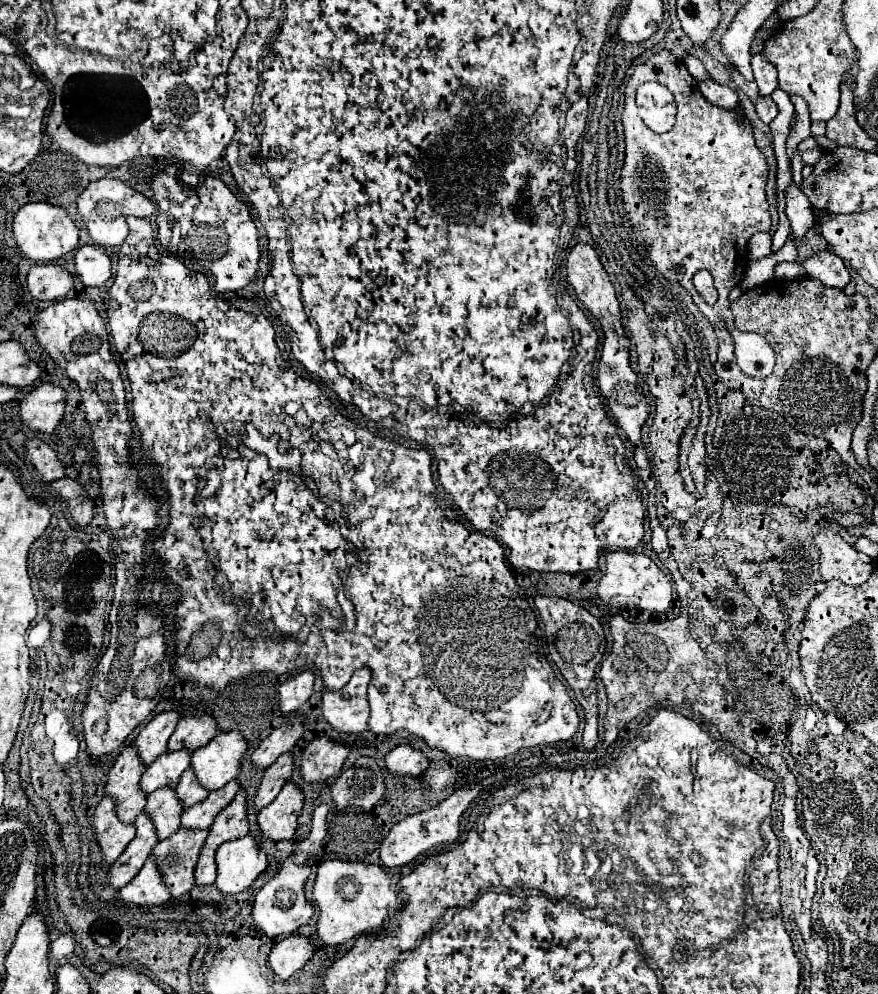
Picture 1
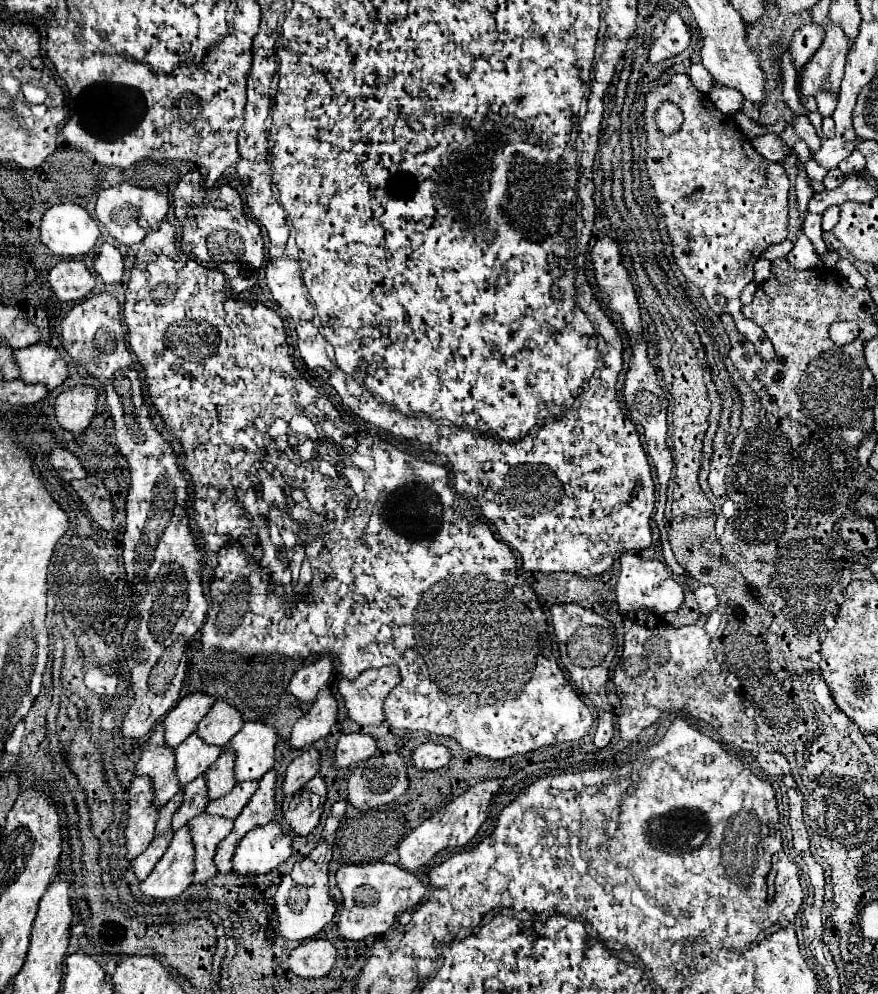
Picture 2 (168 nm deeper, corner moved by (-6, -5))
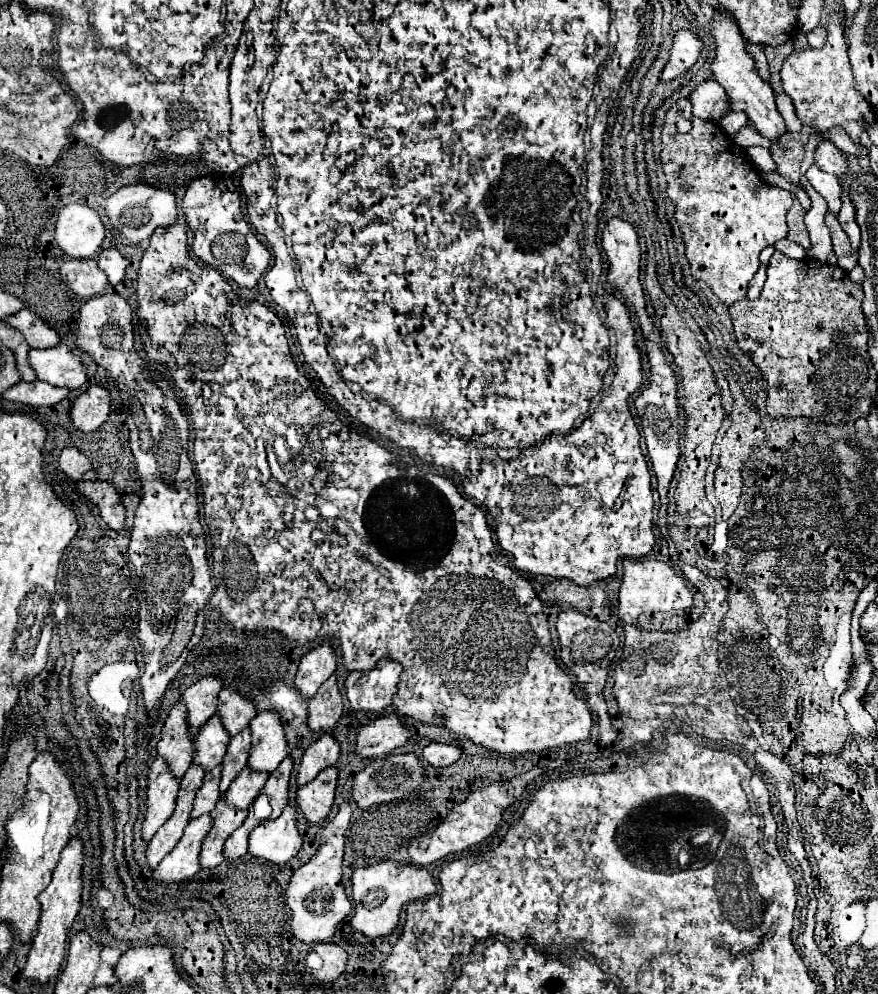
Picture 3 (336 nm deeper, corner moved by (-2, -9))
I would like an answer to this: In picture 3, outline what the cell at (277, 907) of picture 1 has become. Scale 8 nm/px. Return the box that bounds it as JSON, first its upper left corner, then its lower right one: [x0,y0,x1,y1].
[287,854,353,942]

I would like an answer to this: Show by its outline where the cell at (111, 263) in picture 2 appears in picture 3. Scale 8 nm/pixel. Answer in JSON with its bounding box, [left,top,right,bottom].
[97,248,127,284]

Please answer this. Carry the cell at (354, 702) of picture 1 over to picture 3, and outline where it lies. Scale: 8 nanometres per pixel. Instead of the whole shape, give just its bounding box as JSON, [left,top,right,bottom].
[345,658,401,714]

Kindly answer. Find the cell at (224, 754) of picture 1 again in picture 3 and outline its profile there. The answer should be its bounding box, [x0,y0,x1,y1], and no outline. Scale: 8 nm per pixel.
[247,710,291,772]

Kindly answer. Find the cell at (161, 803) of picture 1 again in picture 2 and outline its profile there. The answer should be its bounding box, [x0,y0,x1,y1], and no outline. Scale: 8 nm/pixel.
[171,776,209,830]

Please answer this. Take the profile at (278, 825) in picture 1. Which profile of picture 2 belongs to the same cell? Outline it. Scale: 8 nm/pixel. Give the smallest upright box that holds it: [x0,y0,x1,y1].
[281,774,327,836]

